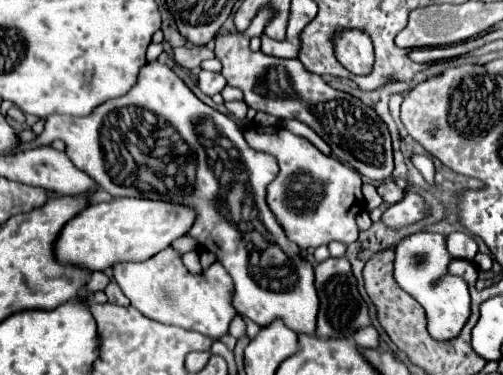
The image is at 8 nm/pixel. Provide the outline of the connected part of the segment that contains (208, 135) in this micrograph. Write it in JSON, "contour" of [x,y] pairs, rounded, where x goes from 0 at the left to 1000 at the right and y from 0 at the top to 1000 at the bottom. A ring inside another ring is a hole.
{"contour":[[[302,160],[282,176],[274,219],[254,251],[199,277],[179,309],[95,309],[87,352],[64,379],[36,384],[32,405],[91,389],[107,368],[127,373],[143,437],[223,523],[318,528],[390,555],[394,581],[374,629],[390,635],[414,672],[425,672],[461,736],[469,773],[465,821],[473,837],[517,869],[561,848],[588,891],[620,891],[628,880],[636,800],[624,768],[624,715],[612,693],[608,704],[600,699],[596,661],[573,645],[529,544],[529,496],[553,459],[549,421],[497,395],[469,325],[394,267],[330,171]],[[278,288],[326,309],[314,325],[334,325],[382,395],[370,416],[354,416],[358,405],[342,411],[346,421],[326,437],[326,464],[318,480],[306,480],[310,491],[278,480],[278,443],[262,416],[250,416],[254,395],[247,373],[254,373],[254,352],[278,341]],[[382,405],[390,405],[390,421]]]}

